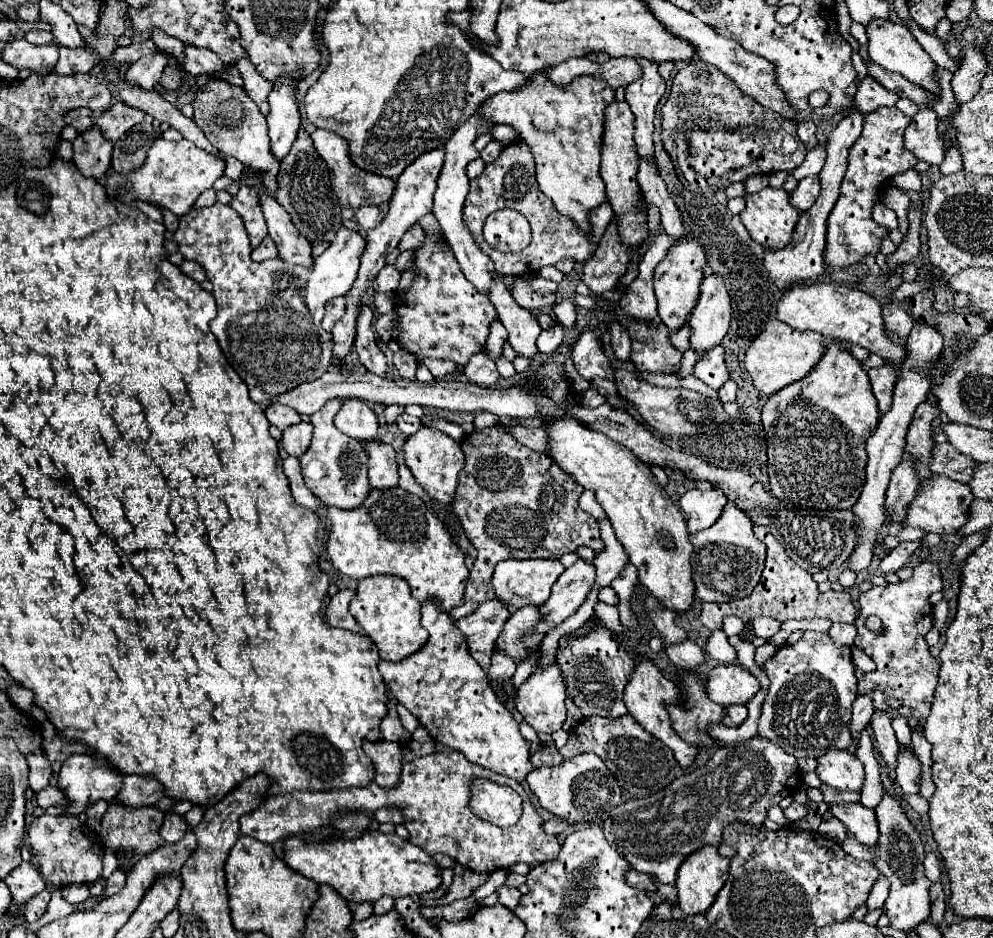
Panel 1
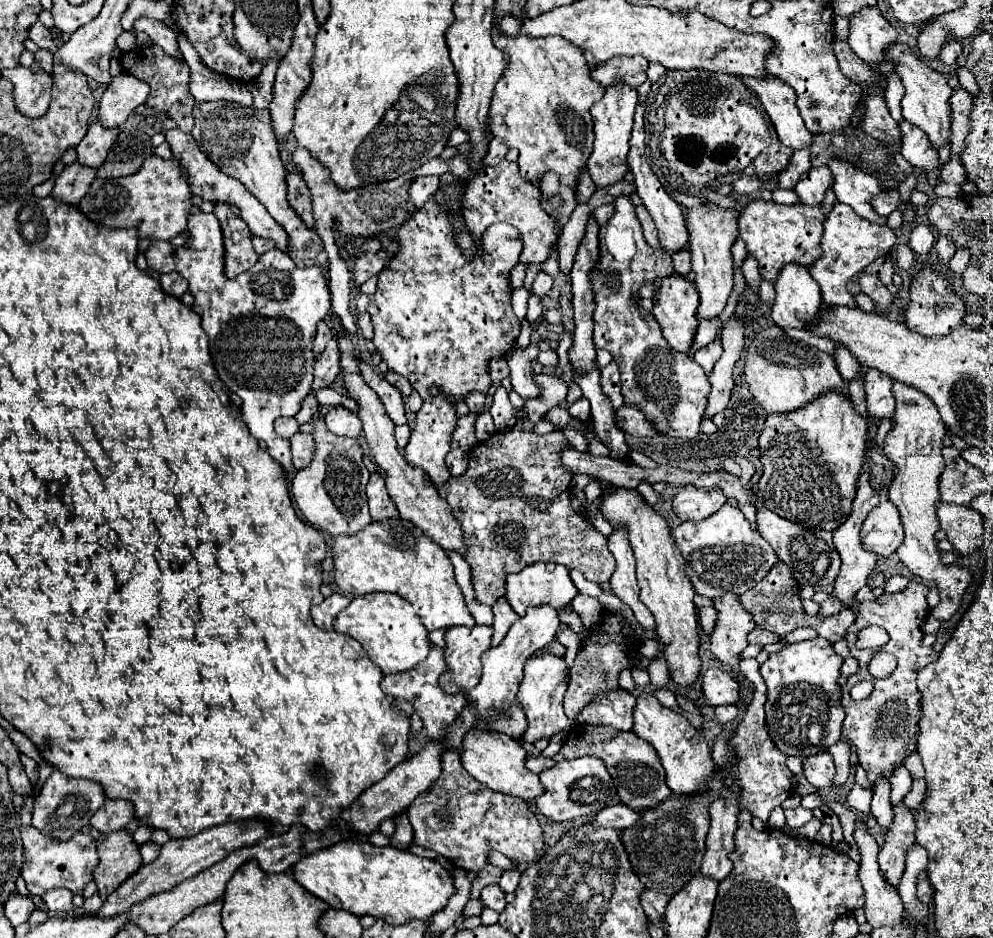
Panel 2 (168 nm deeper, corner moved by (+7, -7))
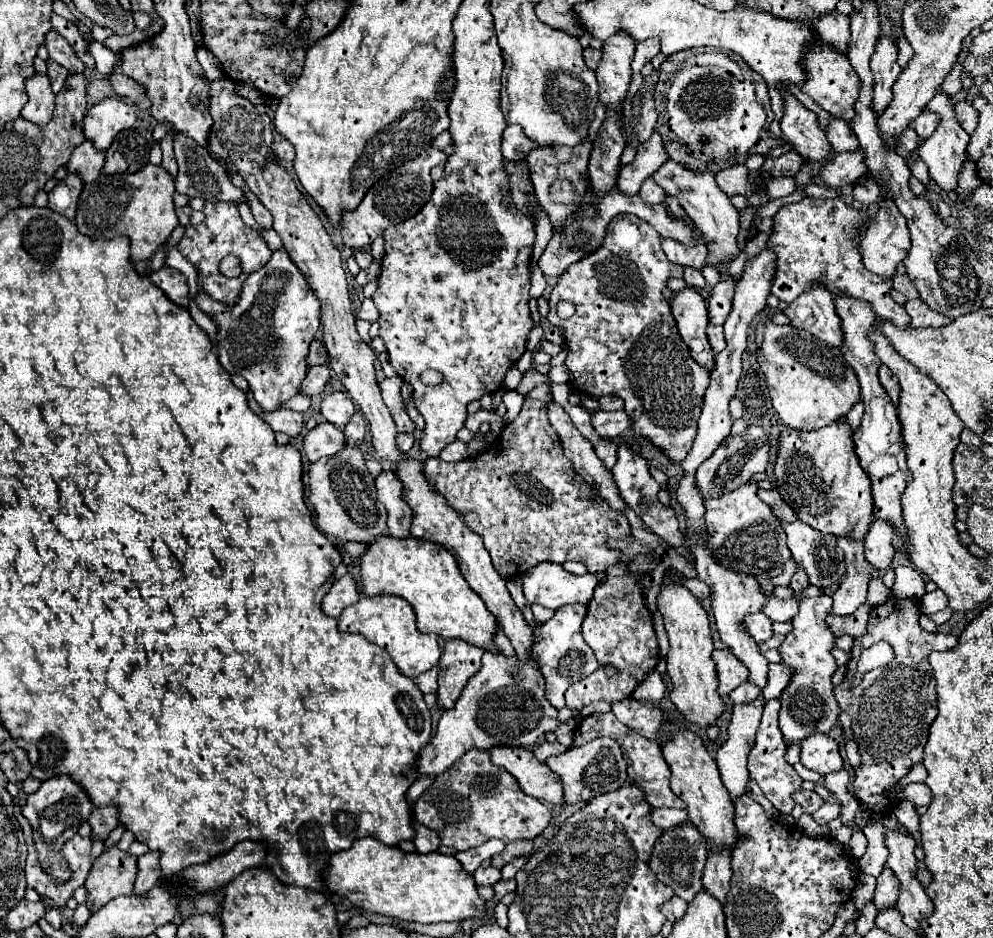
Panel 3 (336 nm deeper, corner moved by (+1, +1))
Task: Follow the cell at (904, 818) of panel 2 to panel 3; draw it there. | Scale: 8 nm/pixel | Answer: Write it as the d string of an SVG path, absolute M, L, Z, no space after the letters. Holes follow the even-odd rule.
M886 867L882 871L882 875L878 877L878 885L876 885L876 893L874 893L874 905L876 905L878 911L896 905L898 887L900 887L900 883L898 883L896 875Z

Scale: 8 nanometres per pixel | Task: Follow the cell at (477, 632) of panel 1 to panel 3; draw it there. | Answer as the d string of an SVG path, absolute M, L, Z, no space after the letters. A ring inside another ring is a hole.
M448 641L440 657L438 671L438 705L440 709L452 709L460 697L468 679L478 673L484 651L462 641Z

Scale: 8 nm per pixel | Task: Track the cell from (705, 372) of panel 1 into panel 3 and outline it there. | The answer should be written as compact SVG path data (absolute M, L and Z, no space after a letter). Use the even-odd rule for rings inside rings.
M708 325L706 333L708 333L708 339L710 339L710 345L712 345L714 353L718 355L718 353L720 353L720 351L726 347L726 341L724 341L722 327L720 327L720 325Z

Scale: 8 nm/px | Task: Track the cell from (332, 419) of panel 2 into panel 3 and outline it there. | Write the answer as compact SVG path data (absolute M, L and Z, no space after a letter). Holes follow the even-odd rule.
M336 391L336 393L328 395L326 399L322 399L320 411L326 421L330 421L334 427L342 429L354 415L354 403L346 393Z

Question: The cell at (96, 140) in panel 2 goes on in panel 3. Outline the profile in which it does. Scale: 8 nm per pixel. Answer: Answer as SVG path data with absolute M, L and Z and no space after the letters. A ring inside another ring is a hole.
M90 141L80 143L66 163L66 171L82 179L82 183L92 183L104 165L104 151L96 151Z

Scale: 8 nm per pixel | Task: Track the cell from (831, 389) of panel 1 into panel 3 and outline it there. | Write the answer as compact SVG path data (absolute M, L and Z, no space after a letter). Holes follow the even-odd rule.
M838 419L818 431L784 427L774 471L778 493L802 523L836 537L848 537L854 541L864 539L872 523L872 491L870 479L854 453L852 429L846 419Z

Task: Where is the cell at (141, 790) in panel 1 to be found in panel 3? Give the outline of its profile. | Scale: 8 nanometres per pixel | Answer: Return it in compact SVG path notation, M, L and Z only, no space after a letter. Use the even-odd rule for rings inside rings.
M112 805L96 807L90 813L88 823L92 827L92 839L108 839L110 831L116 829L116 825L118 825L118 809Z

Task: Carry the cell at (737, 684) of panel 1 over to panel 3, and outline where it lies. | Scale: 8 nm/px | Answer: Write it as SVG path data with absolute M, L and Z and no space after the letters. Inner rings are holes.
M714 649L712 659L718 669L718 693L722 697L728 697L730 691L734 691L738 685L742 685L748 679L746 667L740 663L740 659L734 657L730 649Z

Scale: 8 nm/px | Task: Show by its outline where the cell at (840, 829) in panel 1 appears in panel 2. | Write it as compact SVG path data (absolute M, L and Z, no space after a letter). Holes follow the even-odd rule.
M812 819L812 821L806 823L804 827L800 827L800 829L792 829L790 835L792 835L792 837L800 837L800 839L804 839L804 837L806 837L806 839L814 839L816 833L818 833L818 829L820 829L820 825L822 825L822 823L820 823L818 819Z

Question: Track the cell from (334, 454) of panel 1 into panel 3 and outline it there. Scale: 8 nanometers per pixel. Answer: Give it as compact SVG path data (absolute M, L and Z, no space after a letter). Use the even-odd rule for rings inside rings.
M356 411L350 423L344 427L344 435L348 439L346 447L334 457L318 459L316 463L310 465L308 471L310 503L316 511L316 525L320 531L340 541L374 543L374 539L386 533L386 509L376 499L374 477L368 473L362 451L358 449L358 445L364 439L364 433L366 433L366 419L360 411Z

